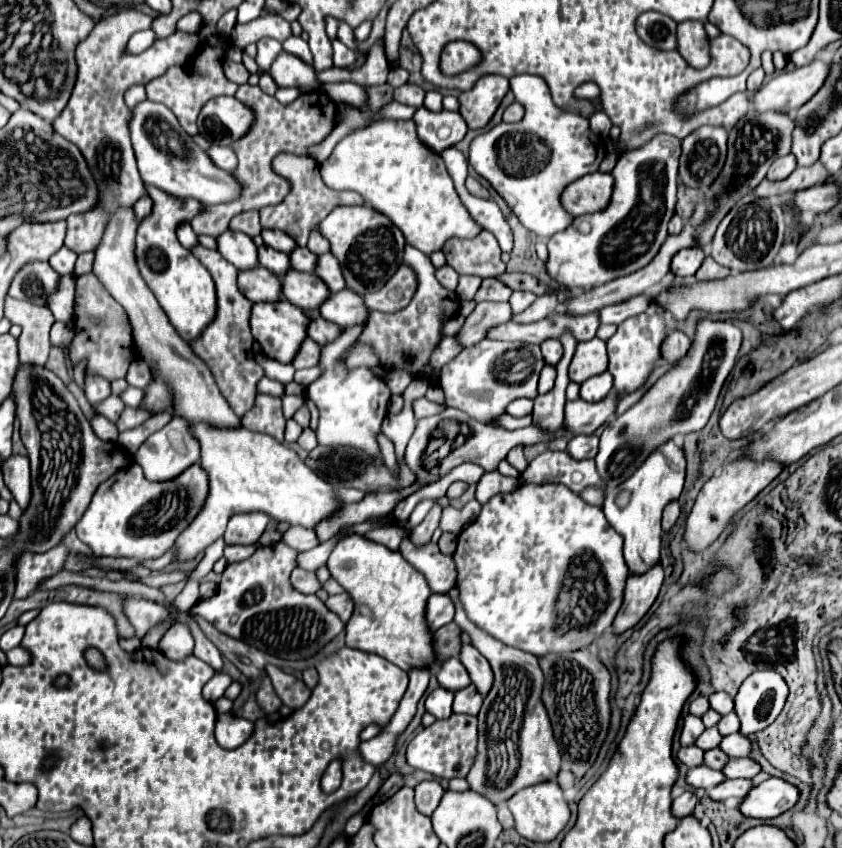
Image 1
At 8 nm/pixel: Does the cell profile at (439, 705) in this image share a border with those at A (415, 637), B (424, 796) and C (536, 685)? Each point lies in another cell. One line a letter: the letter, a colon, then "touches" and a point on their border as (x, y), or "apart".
A: apart
B: apart
C: apart

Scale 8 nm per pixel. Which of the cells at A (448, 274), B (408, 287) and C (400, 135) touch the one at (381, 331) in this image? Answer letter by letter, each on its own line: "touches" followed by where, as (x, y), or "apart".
A: touches (441, 283)
B: touches (414, 289)
C: touches (417, 248)

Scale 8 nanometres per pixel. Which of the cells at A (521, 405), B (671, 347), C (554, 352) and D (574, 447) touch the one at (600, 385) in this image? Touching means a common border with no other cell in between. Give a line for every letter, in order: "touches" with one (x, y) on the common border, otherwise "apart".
A: apart
B: apart
C: apart
D: apart

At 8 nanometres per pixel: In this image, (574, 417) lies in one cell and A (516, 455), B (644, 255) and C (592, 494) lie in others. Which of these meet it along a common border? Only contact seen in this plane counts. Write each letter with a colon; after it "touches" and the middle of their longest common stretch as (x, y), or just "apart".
A: apart
B: apart
C: apart

